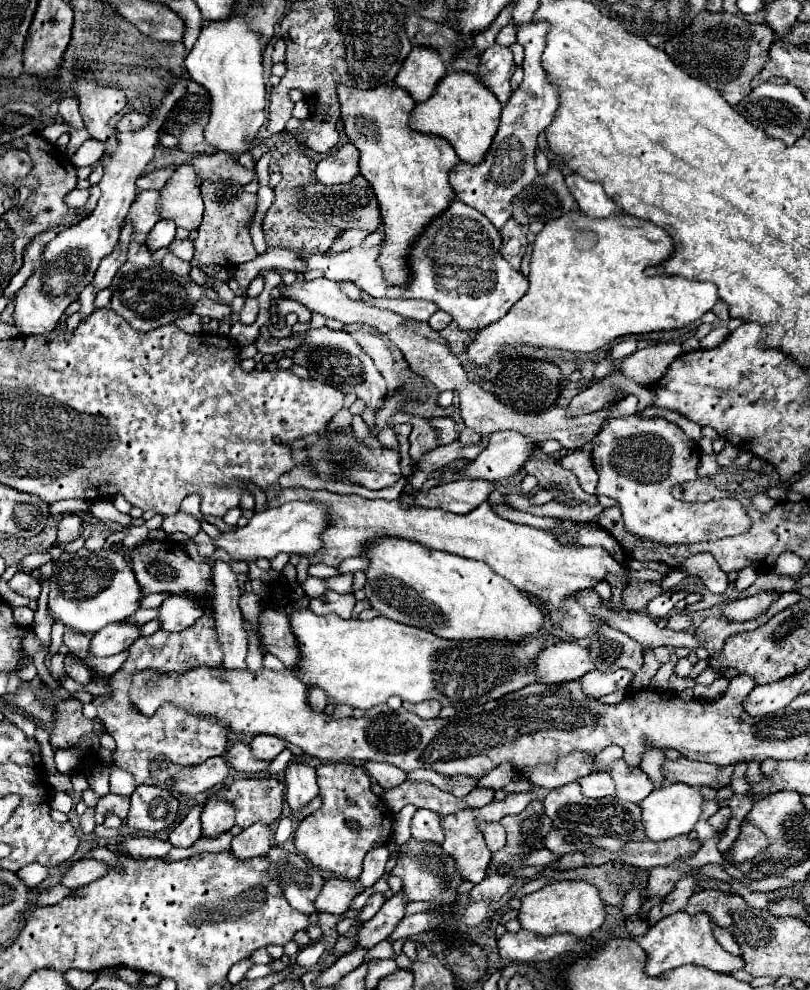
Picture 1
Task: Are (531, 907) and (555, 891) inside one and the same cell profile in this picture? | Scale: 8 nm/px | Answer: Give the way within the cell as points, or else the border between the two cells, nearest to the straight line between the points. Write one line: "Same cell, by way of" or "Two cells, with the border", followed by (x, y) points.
Same cell, by way of (547, 907)

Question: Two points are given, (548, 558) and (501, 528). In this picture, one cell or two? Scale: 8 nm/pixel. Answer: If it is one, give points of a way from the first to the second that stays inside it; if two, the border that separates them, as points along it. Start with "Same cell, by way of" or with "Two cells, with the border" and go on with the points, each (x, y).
Same cell, by way of (524, 542)

